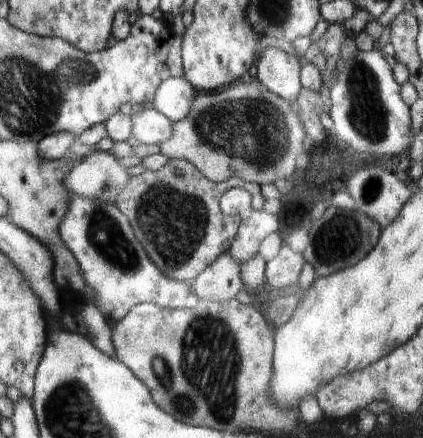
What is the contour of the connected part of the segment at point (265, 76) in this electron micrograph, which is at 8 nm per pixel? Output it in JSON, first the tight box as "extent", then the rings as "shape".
{"extent":[257,47,303,103],"shape":[[[268,47],[262,50],[261,59],[258,59],[257,78],[269,91],[294,103],[303,91],[301,68],[302,59],[298,55],[291,55],[279,47]]]}

